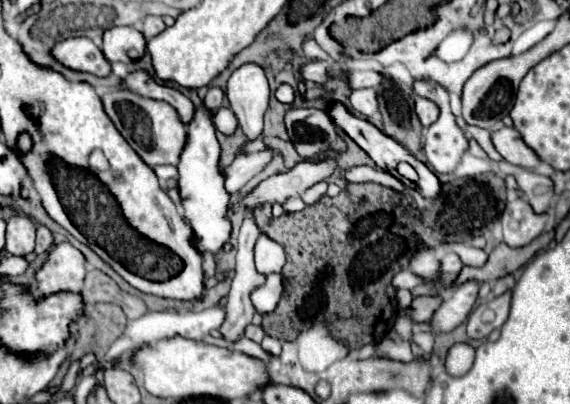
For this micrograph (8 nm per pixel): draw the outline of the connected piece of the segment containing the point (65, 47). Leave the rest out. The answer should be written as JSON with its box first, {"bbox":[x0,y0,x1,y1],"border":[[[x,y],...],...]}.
{"bbox":[52,37,112,77],"border":[[[86,37],[64,39],[54,45],[52,55],[68,69],[92,73],[96,77],[108,77],[112,73],[110,61],[104,57],[102,49],[96,47]]]}

